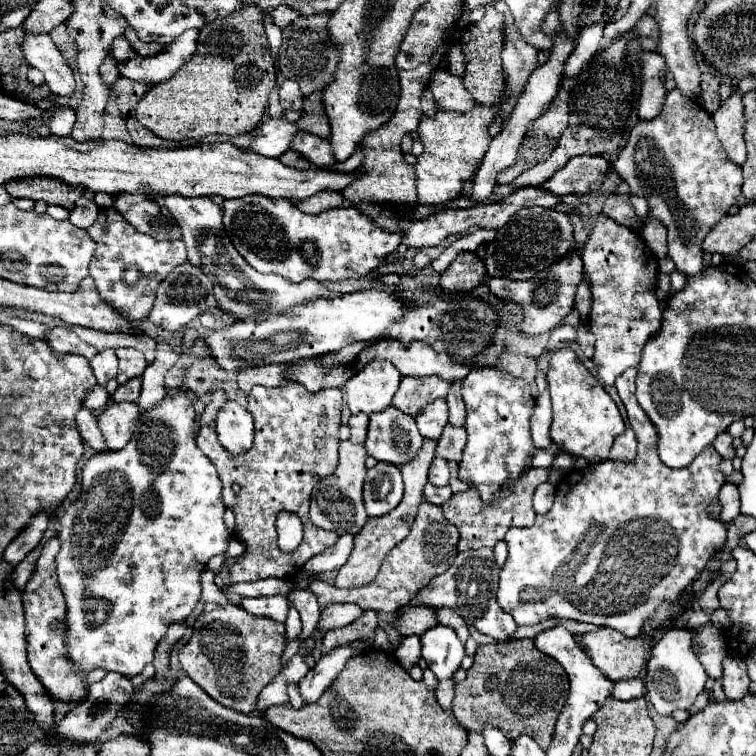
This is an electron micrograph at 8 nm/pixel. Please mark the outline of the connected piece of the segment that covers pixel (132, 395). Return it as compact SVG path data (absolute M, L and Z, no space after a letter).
M132 378L130 382L118 386L118 390L114 392L112 400L114 402L136 402L138 396L140 396L140 386L142 386L140 378Z

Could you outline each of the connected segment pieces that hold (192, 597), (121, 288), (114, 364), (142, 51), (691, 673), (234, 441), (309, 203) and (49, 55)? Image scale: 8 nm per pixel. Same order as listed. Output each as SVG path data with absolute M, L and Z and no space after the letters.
M178 394L172 398L166 396L160 406L156 406L148 412L142 412L140 424L138 424L132 440L128 442L128 446L124 446L122 450L116 450L116 452L94 454L92 458L86 460L86 464L82 468L82 494L78 496L78 500L74 500L64 510L64 514L60 518L62 550L56 558L56 564L58 564L60 588L62 588L62 592L66 596L66 604L68 604L68 636L66 636L68 656L84 672L90 672L90 670L102 666L106 670L120 672L124 676L140 674L142 668L152 662L156 644L166 634L168 626L174 622L184 622L186 616L198 604L198 600L200 600L200 574L204 572L210 556L224 554L224 550L228 546L226 540L228 540L230 530L224 524L224 504L222 504L222 496L220 496L222 482L220 482L218 472L214 470L212 462L198 450L198 446L194 442L194 432L196 432L194 426L196 426L196 412L192 408L192 402L184 394Z
M100 210L96 222L88 228L90 238L96 242L96 252L90 262L90 274L98 292L106 302L112 302L128 320L146 320L154 302L154 290L176 266L186 262L186 246L182 240L160 242L134 230L126 218L114 210Z
M100 352L90 360L94 376L100 386L106 386L108 380L116 378L118 374L118 358L114 352Z
M126 28L126 32L124 32L124 38L132 44L132 48L140 54L140 56L152 56L152 54L158 54L158 52L162 52L164 50L164 46L158 46L158 44L146 44L146 42L142 42L136 34L134 34L134 28Z
M674 628L658 638L652 648L652 658L648 662L648 672L644 678L648 698L658 714L672 716L674 710L690 710L696 696L704 690L706 678L708 674L692 650L692 630Z
M226 402L216 418L216 432L220 444L232 454L242 454L252 446L254 418L238 402Z
M320 190L318 194L298 202L298 208L308 214L320 214L324 210L340 208L340 206L346 206L346 198L336 190Z
M30 34L24 36L24 56L30 66L38 68L46 76L46 84L54 94L72 96L76 82L72 68L62 58L62 52L56 48L48 34Z

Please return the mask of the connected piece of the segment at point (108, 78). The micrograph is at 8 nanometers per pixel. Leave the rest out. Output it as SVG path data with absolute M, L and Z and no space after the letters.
M106 58L106 64L100 66L100 76L102 76L102 80L104 80L104 84L106 84L108 88L114 86L114 82L116 82L118 76L120 76L114 58Z

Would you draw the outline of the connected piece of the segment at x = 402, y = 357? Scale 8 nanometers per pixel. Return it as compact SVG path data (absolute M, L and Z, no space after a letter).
M378 340L362 348L354 360L354 368L360 370L368 362L388 360L402 376L440 376L450 382L462 380L468 374L468 366L454 364L446 354L436 354L430 346L422 342L412 342L410 346L398 346L398 342Z

